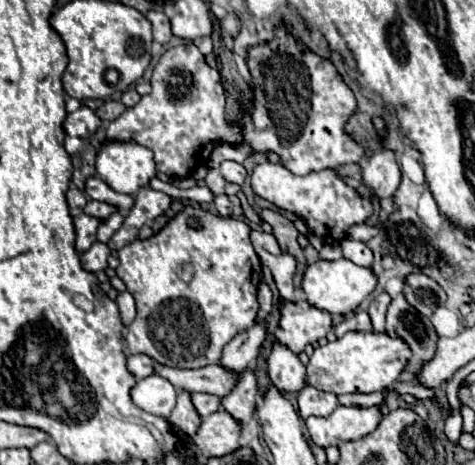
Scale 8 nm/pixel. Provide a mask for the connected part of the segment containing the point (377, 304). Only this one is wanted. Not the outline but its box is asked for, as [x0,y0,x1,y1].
[369,293,391,333]

